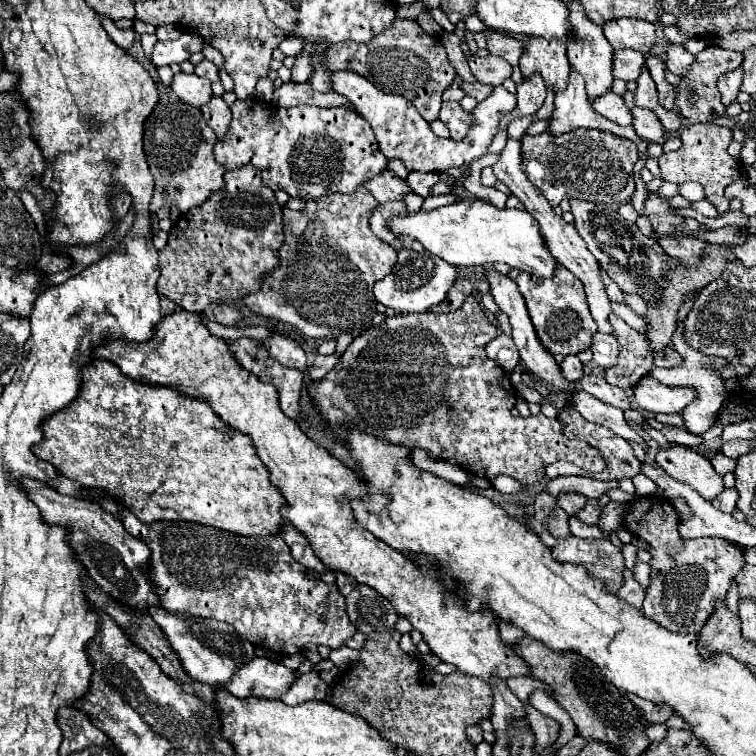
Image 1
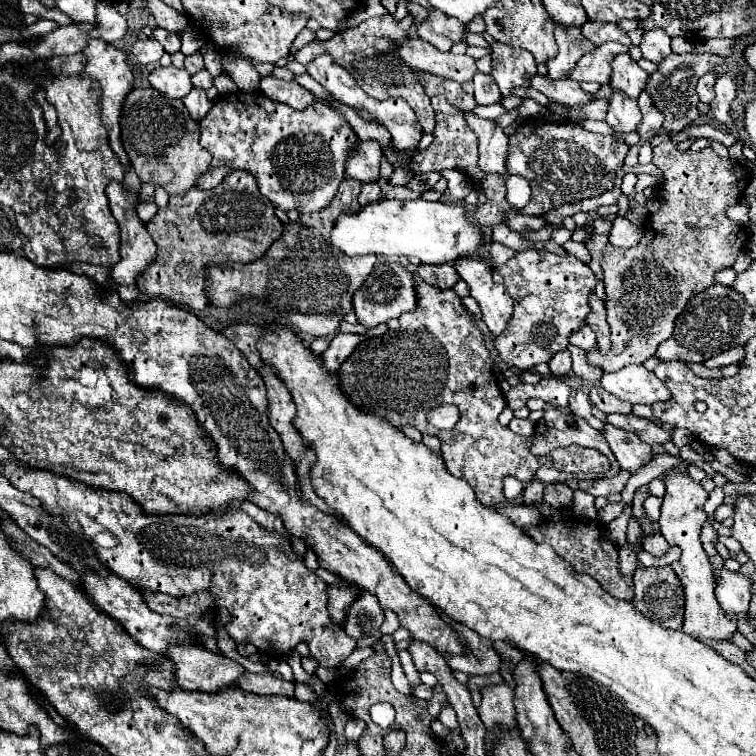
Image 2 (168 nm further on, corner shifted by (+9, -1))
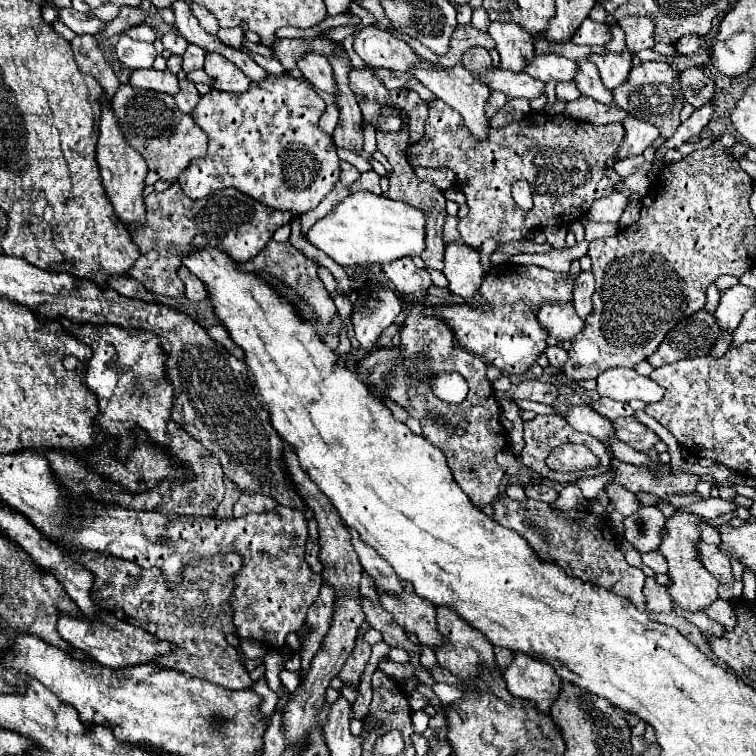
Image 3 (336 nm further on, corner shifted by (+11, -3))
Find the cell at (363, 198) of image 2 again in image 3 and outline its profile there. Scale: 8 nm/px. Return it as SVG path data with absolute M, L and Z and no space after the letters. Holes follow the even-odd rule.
M363 172L361 174L361 178L351 186L351 190L353 192L357 192L357 190L367 190L367 192L373 192L373 194L381 194L381 186L379 186L379 180L381 180L381 176L377 174L377 172Z

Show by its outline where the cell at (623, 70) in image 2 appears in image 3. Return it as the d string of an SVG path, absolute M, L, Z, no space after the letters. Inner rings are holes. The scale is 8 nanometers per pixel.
M621 52L621 54L591 54L589 60L599 68L601 78L605 80L605 84L613 90L621 84L625 84L629 70L631 70L631 54L629 52Z

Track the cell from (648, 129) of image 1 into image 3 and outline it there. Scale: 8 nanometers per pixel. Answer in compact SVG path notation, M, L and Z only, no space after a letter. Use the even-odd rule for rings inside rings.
M589 60L579 62L579 72L577 72L575 82L577 82L577 88L583 96L593 98L593 100L607 104L607 106L615 106L615 98L613 98L611 90L605 88L605 84L599 76L599 70L597 70L597 66L593 66L593 62L589 62Z

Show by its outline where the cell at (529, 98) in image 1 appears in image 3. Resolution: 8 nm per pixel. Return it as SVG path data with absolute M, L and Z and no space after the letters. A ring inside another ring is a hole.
M493 22L487 30L491 38L497 42L497 52L501 56L501 70L523 72L529 62L535 58L535 46L529 34L521 30L517 24Z

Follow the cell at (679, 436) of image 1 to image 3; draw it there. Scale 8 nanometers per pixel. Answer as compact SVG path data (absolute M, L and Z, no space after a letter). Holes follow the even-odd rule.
M635 416L617 418L613 422L613 426L617 430L617 438L639 452L647 452L659 442L659 436L653 430L649 430L647 426L643 426Z

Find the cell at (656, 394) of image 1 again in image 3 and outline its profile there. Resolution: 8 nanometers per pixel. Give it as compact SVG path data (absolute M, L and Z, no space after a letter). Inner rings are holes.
M609 368L597 378L597 392L599 396L607 396L611 400L643 400L643 402L657 402L663 398L665 388L637 374L633 368Z

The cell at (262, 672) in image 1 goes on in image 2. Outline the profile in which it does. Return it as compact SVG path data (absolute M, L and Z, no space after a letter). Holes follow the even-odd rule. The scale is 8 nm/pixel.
M177 644L167 650L165 658L171 660L175 680L183 690L219 692L221 688L231 686L245 672L241 664L205 648Z

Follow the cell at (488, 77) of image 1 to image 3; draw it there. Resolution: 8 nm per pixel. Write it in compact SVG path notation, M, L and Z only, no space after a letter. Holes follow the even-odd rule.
M375 26L363 28L357 34L353 48L365 60L365 64L373 68L389 68L397 72L409 72L411 68L443 70L441 64L421 58L407 42L395 38L389 32L381 32Z

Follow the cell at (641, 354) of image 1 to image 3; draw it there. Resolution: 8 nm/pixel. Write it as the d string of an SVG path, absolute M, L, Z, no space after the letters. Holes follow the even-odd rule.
M581 272L577 276L577 286L573 290L573 306L577 310L577 314L587 320L593 304L591 304L591 296L595 292L595 278L591 272Z

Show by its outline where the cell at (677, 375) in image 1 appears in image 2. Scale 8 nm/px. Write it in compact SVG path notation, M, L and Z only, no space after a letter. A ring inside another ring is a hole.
M735 346L722 352L721 354L710 358L703 363L708 368L724 367L729 364L739 364L739 360L743 360L744 349L742 346Z

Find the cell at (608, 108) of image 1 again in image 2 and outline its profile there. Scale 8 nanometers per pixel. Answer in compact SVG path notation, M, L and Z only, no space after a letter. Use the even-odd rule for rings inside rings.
M531 76L531 88L539 90L553 102L561 102L567 106L581 106L591 102L591 94L579 88L579 82L573 80L551 80L549 76Z

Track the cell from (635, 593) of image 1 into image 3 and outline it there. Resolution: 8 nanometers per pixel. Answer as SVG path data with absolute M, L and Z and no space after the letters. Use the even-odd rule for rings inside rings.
M641 506L625 518L625 540L639 552L659 550L665 516L657 506Z

